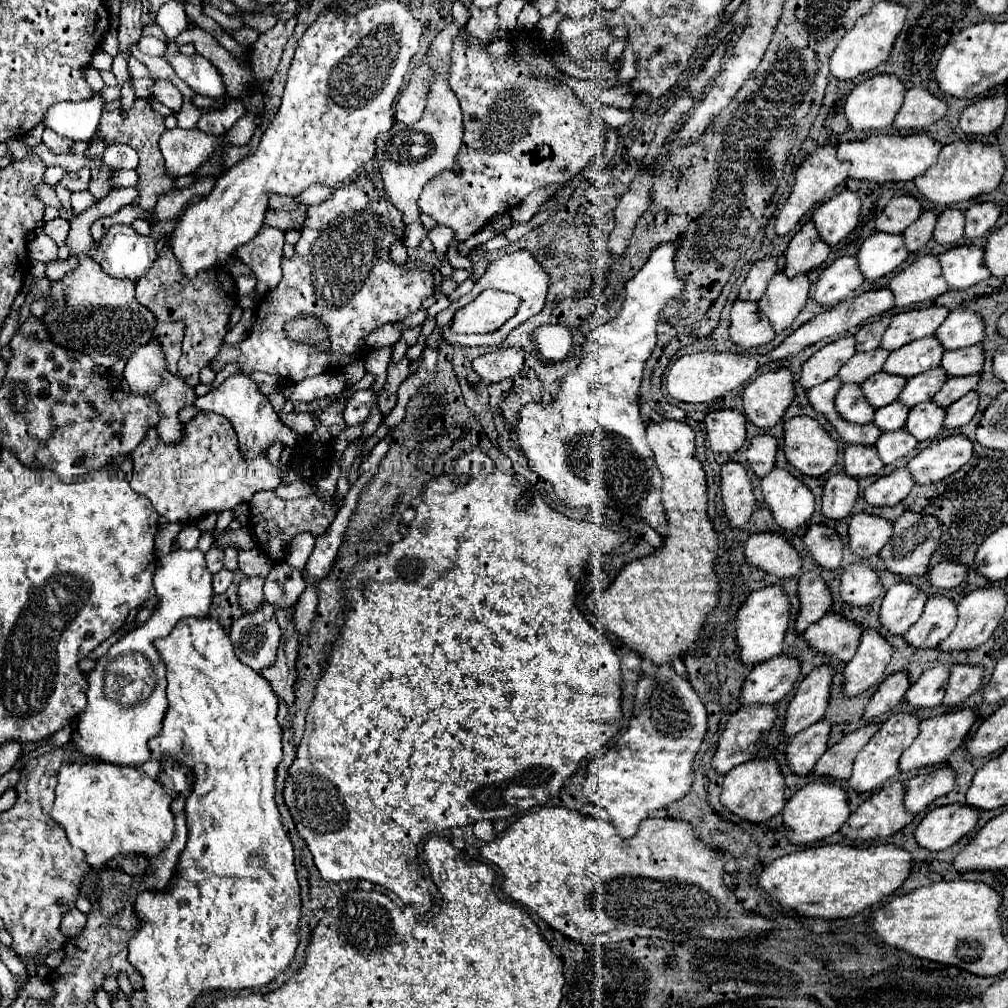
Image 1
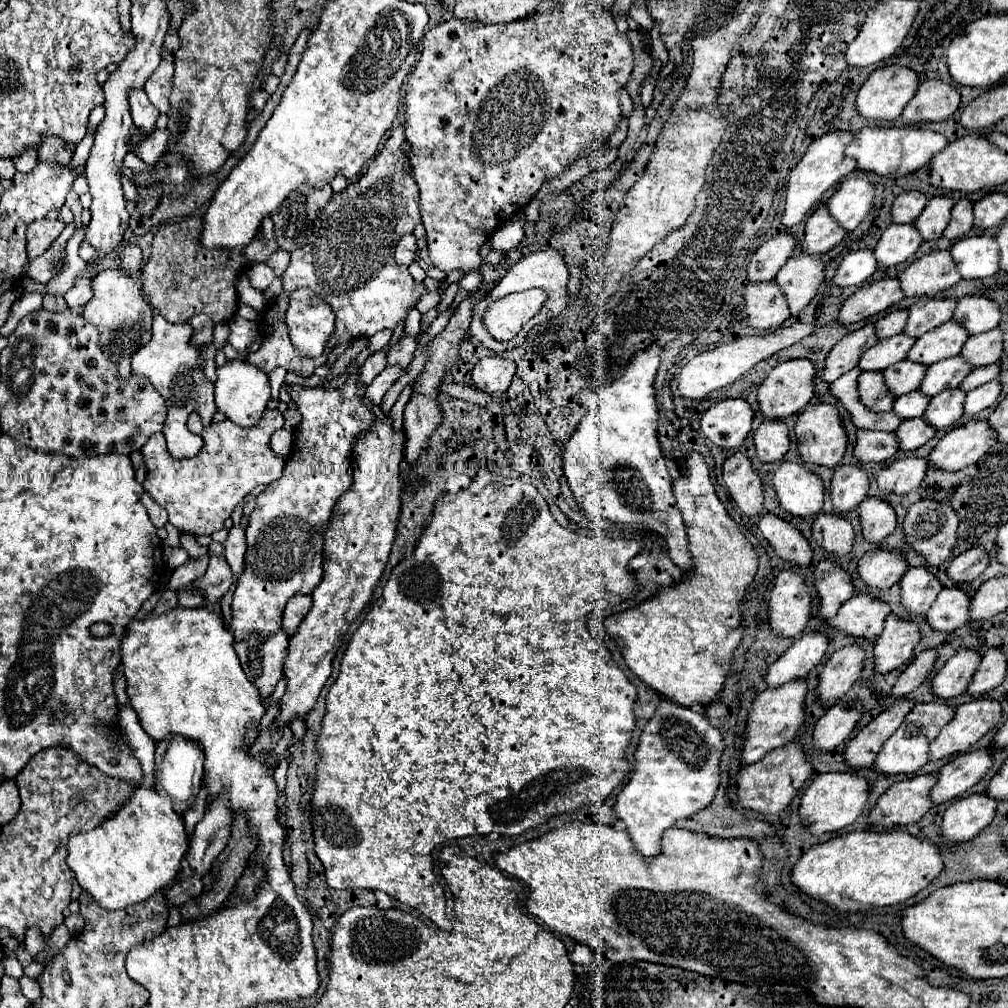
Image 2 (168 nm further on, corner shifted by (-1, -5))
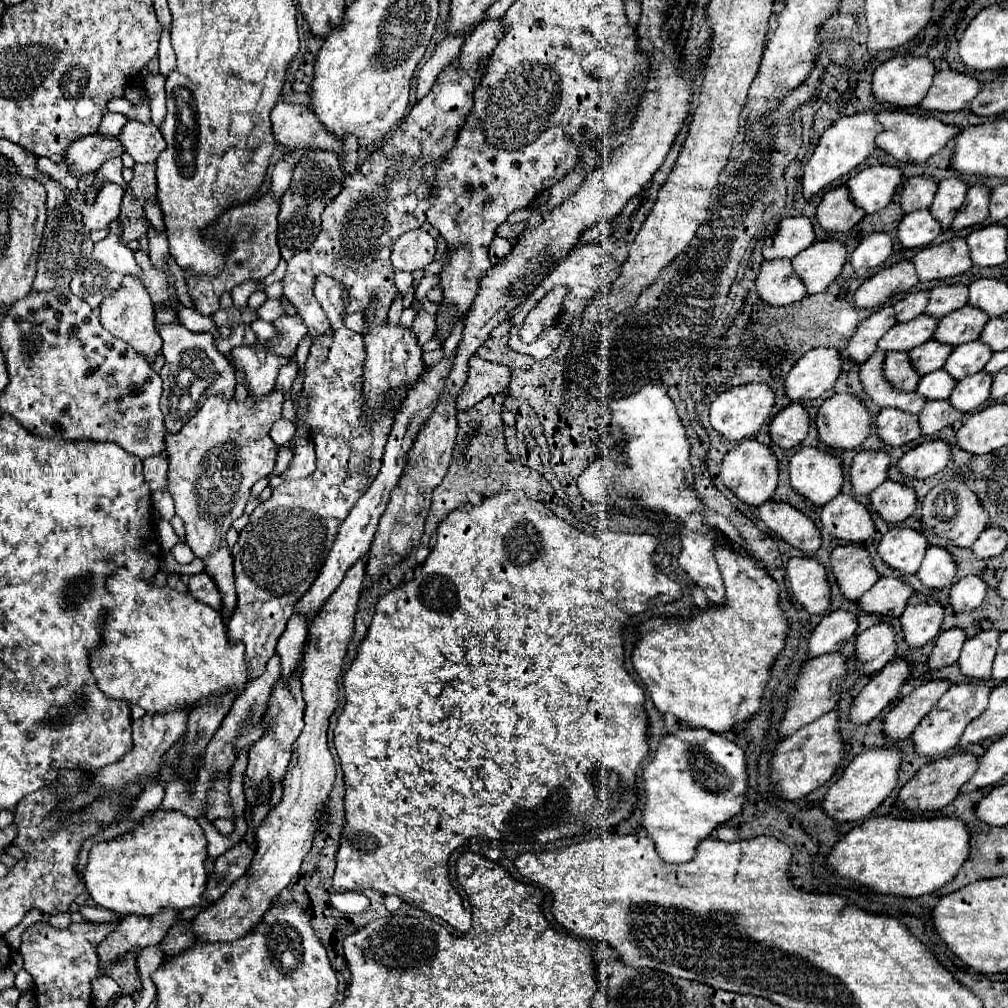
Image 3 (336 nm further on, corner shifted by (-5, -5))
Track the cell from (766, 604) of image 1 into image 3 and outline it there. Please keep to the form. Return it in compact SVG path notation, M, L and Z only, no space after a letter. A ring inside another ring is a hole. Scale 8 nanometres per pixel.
M791 558L787 576L793 598L811 614L825 614L829 608L827 570L813 558Z

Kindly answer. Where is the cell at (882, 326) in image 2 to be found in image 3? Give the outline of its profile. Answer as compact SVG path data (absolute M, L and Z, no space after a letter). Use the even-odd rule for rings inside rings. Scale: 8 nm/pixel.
M917 292L917 294L907 294L905 298L901 298L899 302L895 302L895 318L897 322L909 322L917 316L923 314L925 306L927 306L927 298L929 298L929 292Z

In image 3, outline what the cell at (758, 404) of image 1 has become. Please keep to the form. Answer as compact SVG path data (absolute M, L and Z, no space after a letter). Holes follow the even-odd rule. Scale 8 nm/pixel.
M817 348L807 352L785 378L785 396L789 402L809 402L833 388L841 372L839 350Z

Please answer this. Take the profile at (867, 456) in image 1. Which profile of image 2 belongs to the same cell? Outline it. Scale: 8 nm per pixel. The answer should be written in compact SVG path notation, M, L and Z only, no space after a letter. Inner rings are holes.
M859 430L855 444L855 458L863 464L867 462L885 462L893 458L899 450L899 440L895 432L879 432L879 430Z

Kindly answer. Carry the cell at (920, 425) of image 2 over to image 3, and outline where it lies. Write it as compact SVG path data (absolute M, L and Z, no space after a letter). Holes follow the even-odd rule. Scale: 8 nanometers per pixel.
M935 400L935 402L925 402L921 414L919 414L919 428L921 434L931 438L933 434L937 434L941 428L961 420L961 412L955 410L949 400Z

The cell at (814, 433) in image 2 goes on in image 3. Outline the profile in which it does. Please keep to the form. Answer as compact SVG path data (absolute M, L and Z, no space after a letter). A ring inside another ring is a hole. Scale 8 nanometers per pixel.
M835 394L817 410L815 426L819 440L835 450L853 450L869 436L871 416L859 398Z

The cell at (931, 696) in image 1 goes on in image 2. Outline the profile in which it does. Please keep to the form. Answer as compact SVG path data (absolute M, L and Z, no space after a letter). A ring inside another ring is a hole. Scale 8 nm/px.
M965 648L959 650L955 656L951 656L941 672L933 680L933 694L939 698L955 698L963 694L975 676L979 664L981 664L981 654L977 650Z

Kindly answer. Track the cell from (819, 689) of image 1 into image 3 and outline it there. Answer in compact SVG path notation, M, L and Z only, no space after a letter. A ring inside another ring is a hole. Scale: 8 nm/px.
M875 624L855 638L855 668L859 676L871 676L893 658L895 632L889 624Z

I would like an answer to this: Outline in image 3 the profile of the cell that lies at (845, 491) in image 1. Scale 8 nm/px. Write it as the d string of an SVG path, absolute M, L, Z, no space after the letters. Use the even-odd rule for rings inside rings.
M863 450L851 464L851 488L855 496L869 496L879 484L887 480L889 454L881 450Z

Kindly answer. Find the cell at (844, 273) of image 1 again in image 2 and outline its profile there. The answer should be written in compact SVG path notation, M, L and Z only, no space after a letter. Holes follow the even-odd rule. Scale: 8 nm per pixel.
M869 248L855 250L843 258L833 280L837 286L859 286L867 282L875 270L877 270L877 260L873 256L873 250Z

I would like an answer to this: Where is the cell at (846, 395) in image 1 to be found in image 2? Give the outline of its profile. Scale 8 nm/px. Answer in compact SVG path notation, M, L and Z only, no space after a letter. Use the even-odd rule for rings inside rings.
M863 372L859 376L859 394L863 404L875 412L887 412L893 408L895 396L889 392L883 372Z

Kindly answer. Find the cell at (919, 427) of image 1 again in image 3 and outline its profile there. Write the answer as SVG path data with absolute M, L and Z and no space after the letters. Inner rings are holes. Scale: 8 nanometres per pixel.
M977 372L969 378L963 378L955 384L949 402L955 406L959 412L973 412L981 404L987 402L989 398L989 388L991 388L993 378L985 372Z

